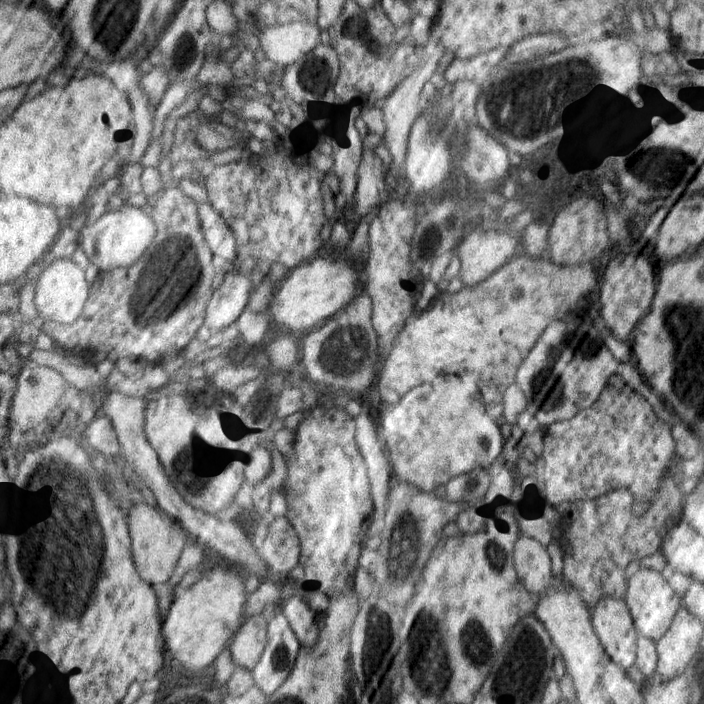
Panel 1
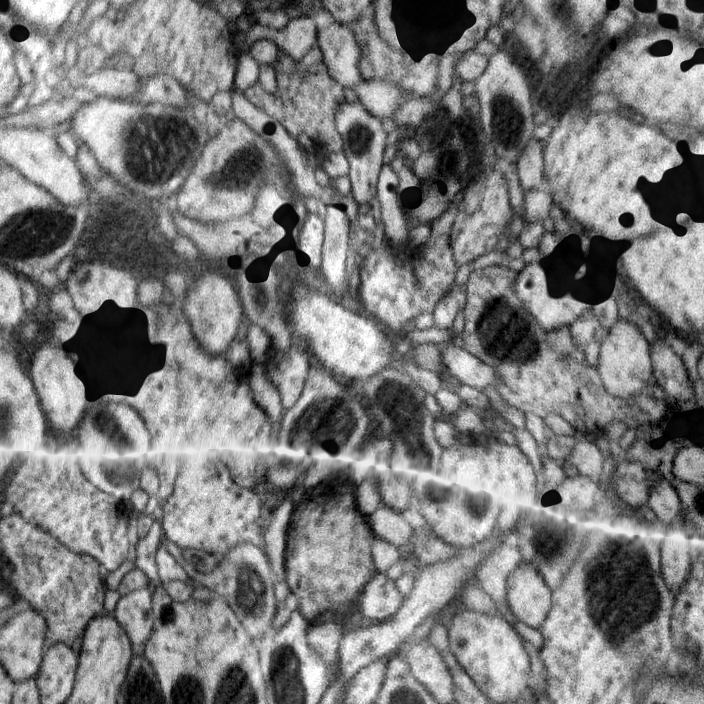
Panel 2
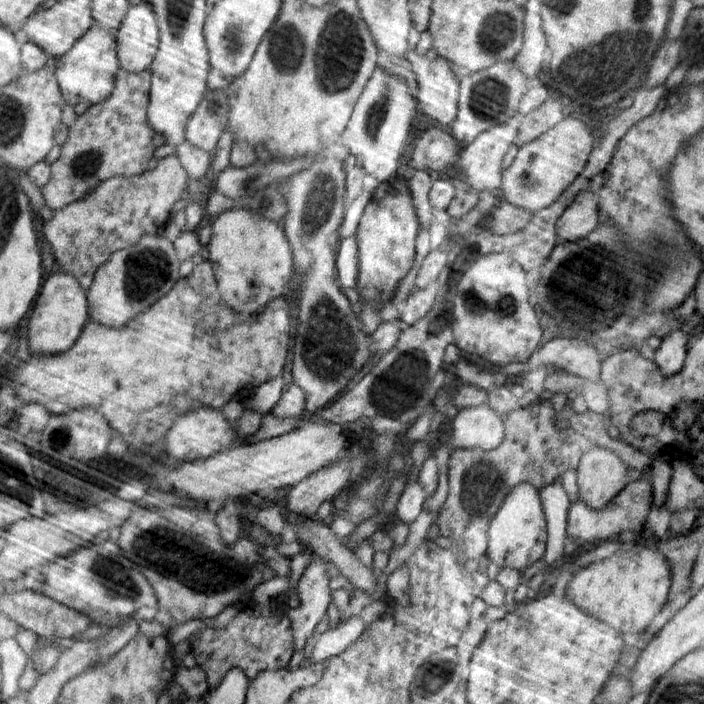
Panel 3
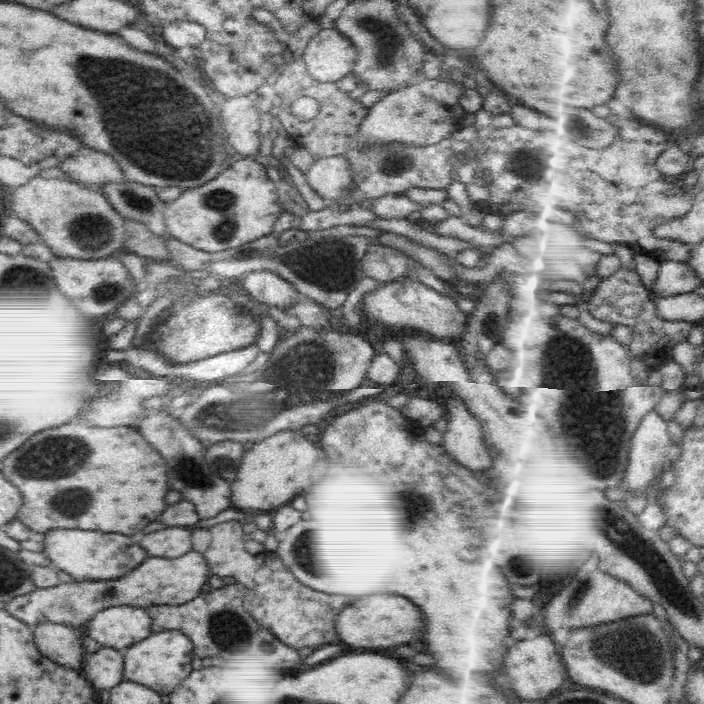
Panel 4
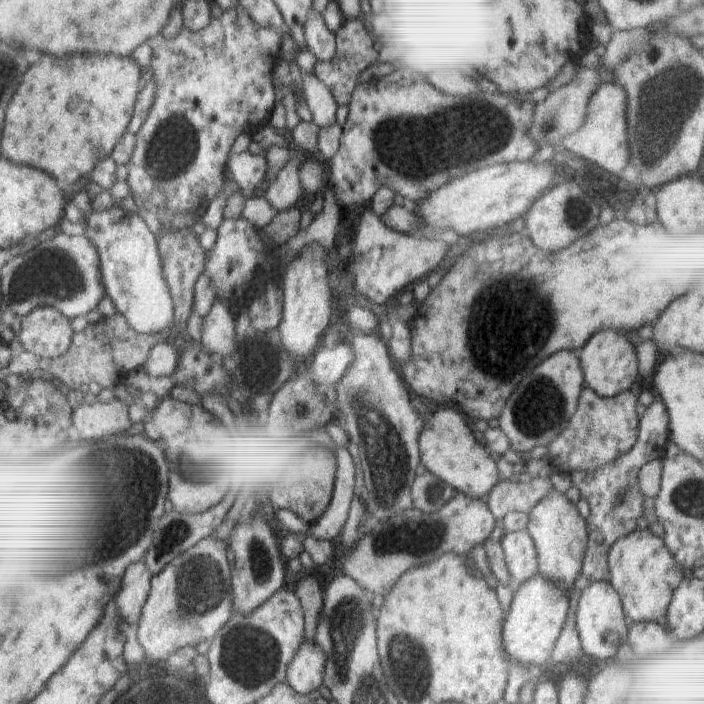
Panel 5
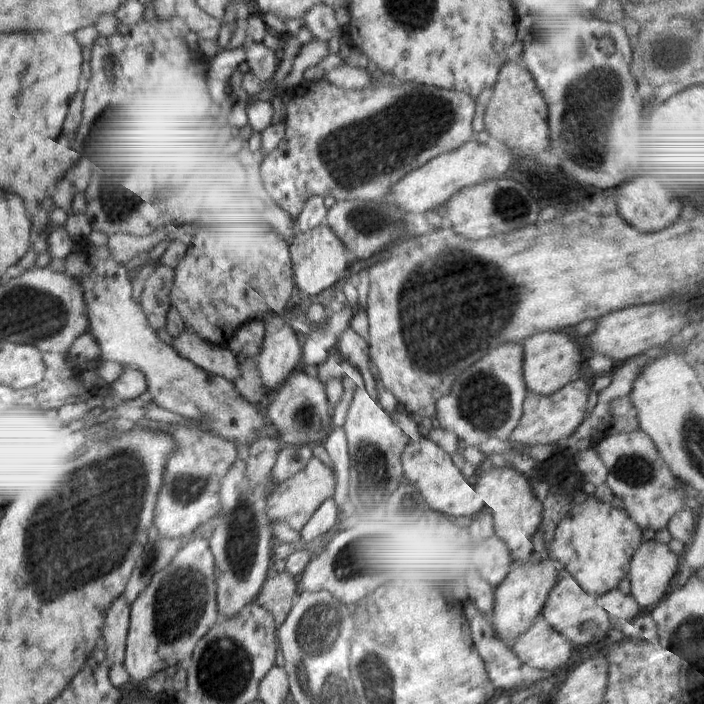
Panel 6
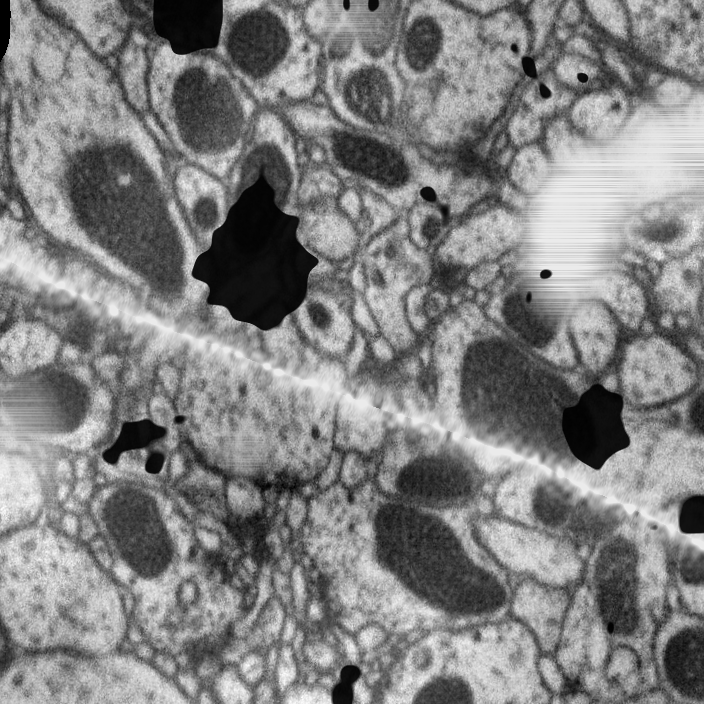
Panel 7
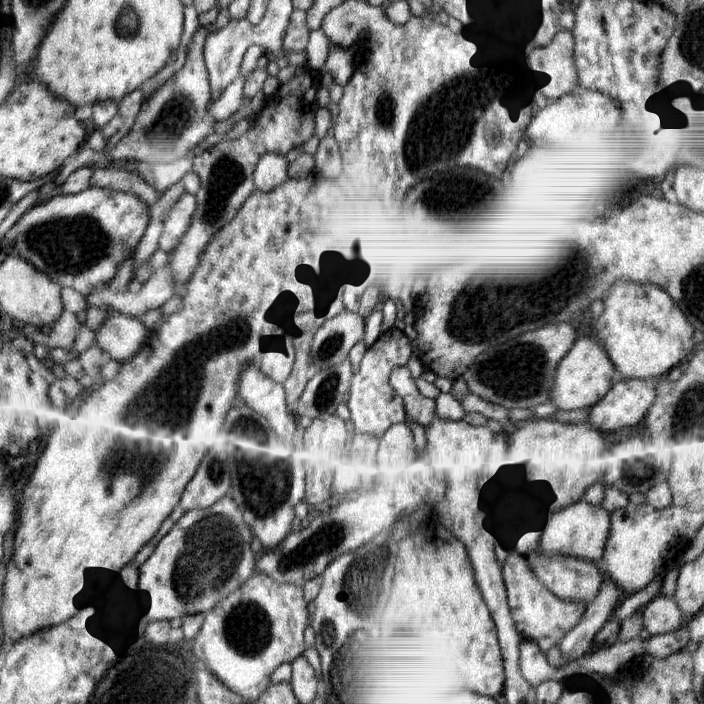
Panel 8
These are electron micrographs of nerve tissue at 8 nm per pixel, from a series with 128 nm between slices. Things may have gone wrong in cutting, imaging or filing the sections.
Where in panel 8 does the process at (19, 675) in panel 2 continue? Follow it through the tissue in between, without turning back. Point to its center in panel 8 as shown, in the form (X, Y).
(643, 543)

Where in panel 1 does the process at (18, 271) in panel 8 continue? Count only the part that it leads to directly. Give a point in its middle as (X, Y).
(62, 295)

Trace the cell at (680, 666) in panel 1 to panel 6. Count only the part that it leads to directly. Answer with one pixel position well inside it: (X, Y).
(653, 568)

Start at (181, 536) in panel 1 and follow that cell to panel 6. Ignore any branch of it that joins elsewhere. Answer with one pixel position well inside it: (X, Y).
(114, 635)

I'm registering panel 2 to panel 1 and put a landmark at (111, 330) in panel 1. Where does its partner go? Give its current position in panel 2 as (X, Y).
(569, 389)

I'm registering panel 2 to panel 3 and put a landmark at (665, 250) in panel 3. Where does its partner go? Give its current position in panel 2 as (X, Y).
(627, 602)

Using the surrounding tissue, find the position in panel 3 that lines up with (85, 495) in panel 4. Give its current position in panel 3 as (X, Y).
(296, 65)

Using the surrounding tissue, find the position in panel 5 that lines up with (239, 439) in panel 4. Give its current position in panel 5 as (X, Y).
(419, 483)

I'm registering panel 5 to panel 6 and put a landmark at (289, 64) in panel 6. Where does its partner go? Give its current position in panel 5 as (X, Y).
(354, 52)

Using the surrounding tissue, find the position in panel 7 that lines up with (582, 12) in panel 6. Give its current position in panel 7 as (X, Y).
(626, 702)

